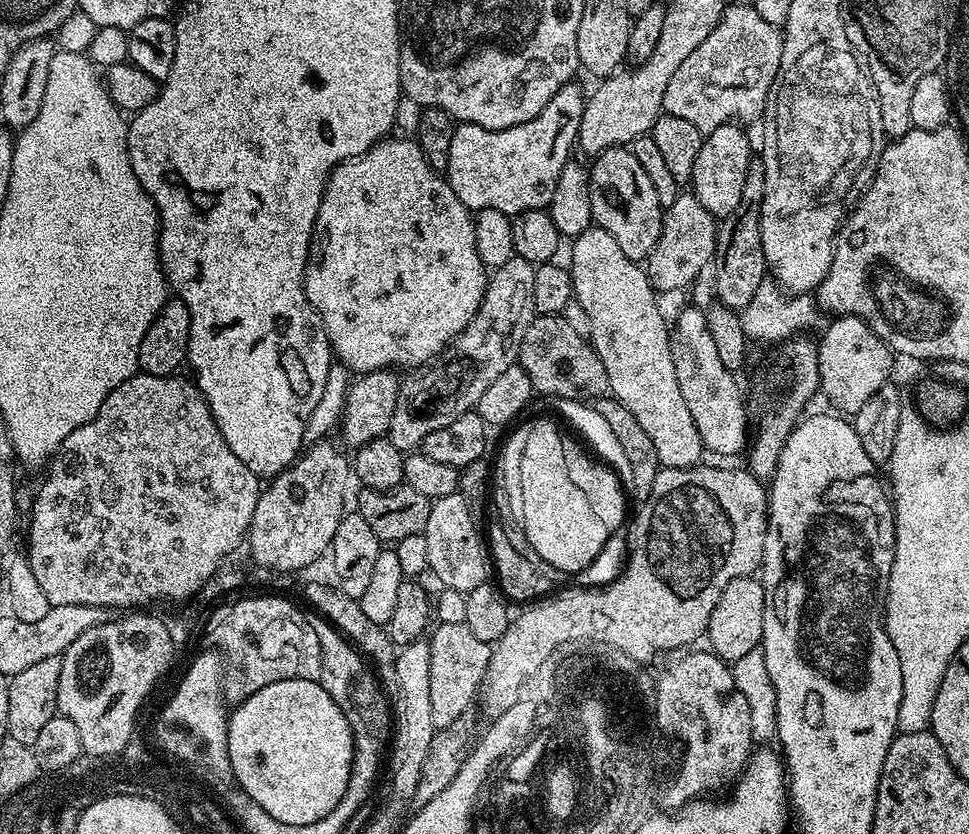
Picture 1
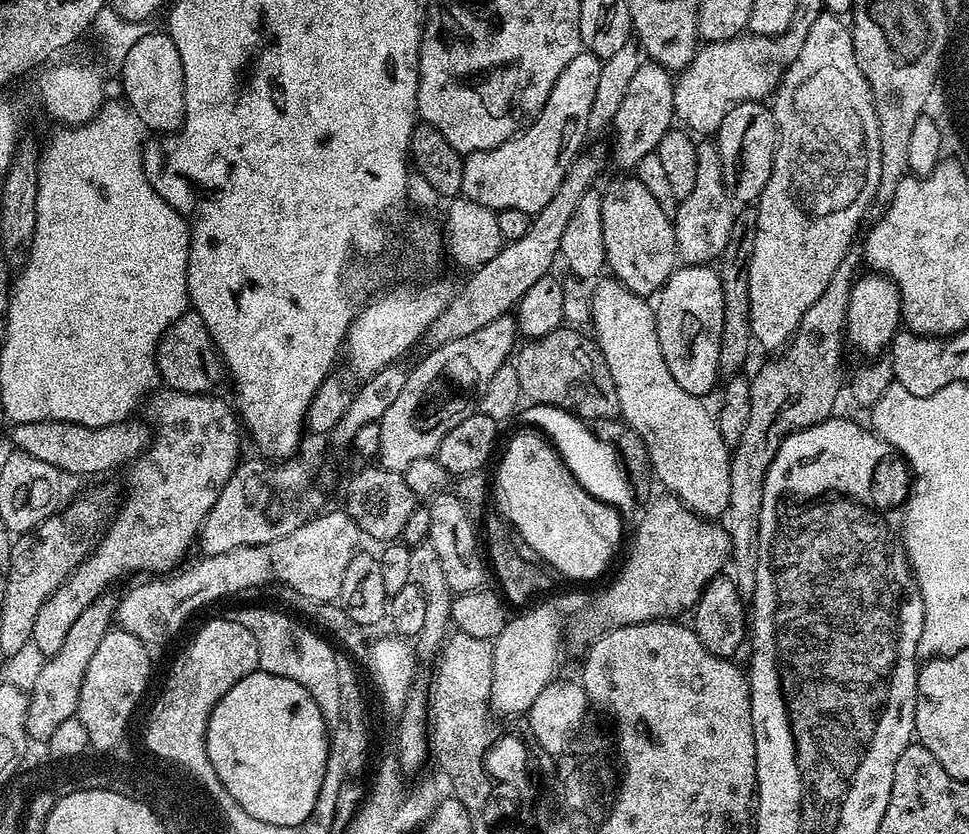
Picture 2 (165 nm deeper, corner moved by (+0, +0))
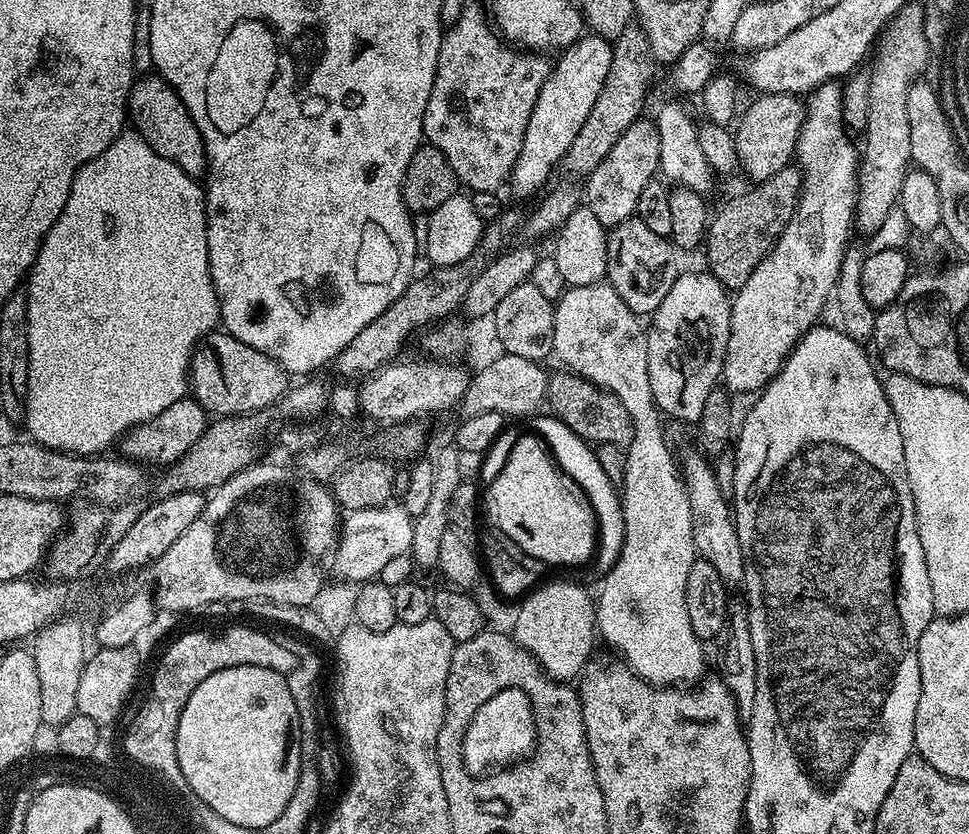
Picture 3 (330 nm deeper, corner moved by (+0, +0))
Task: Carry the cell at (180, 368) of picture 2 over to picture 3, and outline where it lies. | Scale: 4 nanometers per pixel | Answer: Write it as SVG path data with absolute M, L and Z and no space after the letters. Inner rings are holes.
M213 330L192 351L188 367L188 383L191 395L204 411L216 418L260 414L263 408L279 405L280 399L290 387L289 373L274 362L262 350L246 346L229 332Z

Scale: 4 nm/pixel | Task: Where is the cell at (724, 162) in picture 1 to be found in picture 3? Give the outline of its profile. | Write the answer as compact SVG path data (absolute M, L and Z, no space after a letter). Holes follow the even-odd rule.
M781 92L760 94L755 98L757 100L745 110L744 117L739 117L734 135L739 171L744 171L752 182L759 182L778 174L778 170L793 163L796 139L804 121L805 105L797 97L784 96Z

